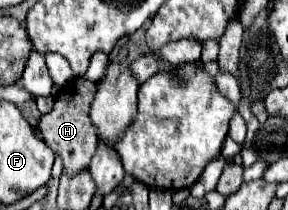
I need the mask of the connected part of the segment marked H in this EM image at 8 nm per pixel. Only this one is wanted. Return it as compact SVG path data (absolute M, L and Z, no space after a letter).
M80 76L80 78L72 78L72 82L64 84L58 94L56 94L56 102L54 108L44 114L38 120L38 128L44 134L44 142L62 156L64 162L64 172L66 174L76 174L80 172L84 166L90 164L96 146L98 146L98 134L96 128L90 122L90 102L94 100L96 94L96 82L90 82L88 78Z

